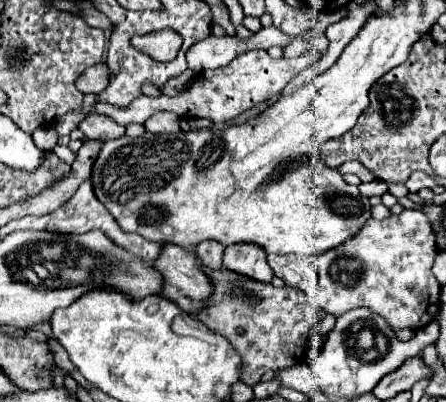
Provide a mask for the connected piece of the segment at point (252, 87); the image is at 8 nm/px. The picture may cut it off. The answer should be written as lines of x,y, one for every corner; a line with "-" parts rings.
253,49
249,53
241,53
239,57
235,57
225,67
207,69
207,71
199,73
195,77
195,83
189,89
185,89
185,93
181,93
179,97
173,97
173,99
165,97
165,95
161,95
161,97
139,97
125,109
107,103
95,103
93,111
115,119
119,125
145,123
145,119
153,111
173,111
179,117
205,117
205,119
211,119
213,123
225,123
225,121
231,121
233,117
237,117
239,113
263,103
265,99
281,93
281,89
289,83
289,79
293,79
303,69
307,69
319,57
321,57
321,53
317,49
307,51
295,59
285,59
285,57
273,59
273,57
269,57
267,51

